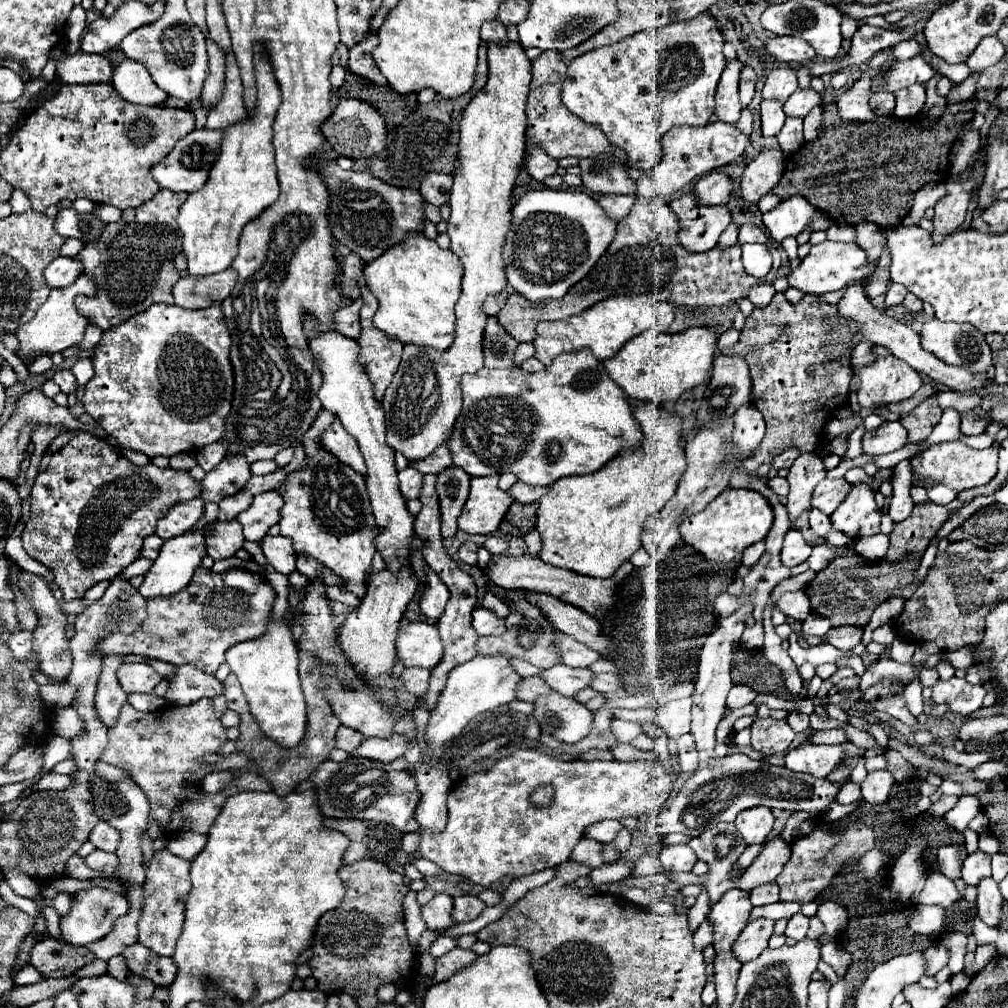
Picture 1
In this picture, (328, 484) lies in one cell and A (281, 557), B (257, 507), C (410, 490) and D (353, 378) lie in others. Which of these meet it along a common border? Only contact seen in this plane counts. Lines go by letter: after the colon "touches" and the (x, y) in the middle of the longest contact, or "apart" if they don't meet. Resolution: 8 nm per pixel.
A: touches (291, 540)
B: touches (282, 506)
C: apart
D: touches (372, 513)

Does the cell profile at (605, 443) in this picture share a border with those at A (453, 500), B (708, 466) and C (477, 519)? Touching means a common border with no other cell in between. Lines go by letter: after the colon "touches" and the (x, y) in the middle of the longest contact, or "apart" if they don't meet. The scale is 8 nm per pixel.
A: touches (463, 469)
B: apart
C: touches (484, 475)

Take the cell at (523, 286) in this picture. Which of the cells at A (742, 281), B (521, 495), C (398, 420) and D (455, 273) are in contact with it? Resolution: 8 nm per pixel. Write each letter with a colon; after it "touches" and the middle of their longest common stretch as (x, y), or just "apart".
A: touches (577, 281)
B: apart
C: touches (503, 243)
D: apart

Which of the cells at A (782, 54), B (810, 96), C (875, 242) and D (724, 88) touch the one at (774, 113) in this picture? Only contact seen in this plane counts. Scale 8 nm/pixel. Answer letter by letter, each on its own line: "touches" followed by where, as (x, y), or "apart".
A: apart
B: touches (783, 110)
C: apart
D: apart

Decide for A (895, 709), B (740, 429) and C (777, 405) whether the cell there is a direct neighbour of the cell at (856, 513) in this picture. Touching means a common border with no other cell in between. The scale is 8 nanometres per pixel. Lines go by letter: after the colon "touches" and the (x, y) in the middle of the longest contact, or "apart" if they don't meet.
A: apart
B: apart
C: apart

